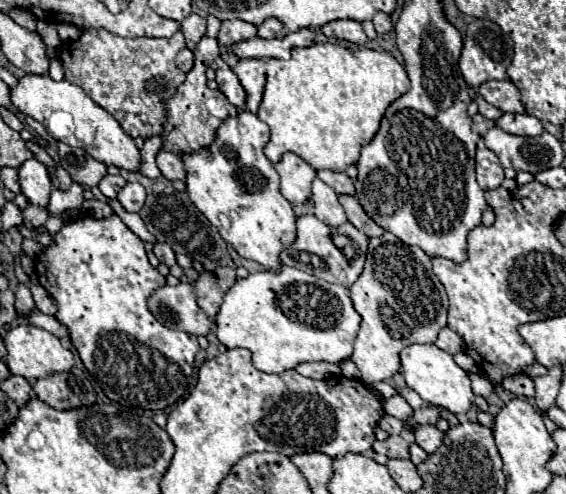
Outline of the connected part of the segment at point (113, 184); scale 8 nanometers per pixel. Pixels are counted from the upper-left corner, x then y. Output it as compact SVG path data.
M106 175L106 177L100 181L98 189L100 189L108 199L114 199L124 185L126 185L126 179L122 179L120 175Z

